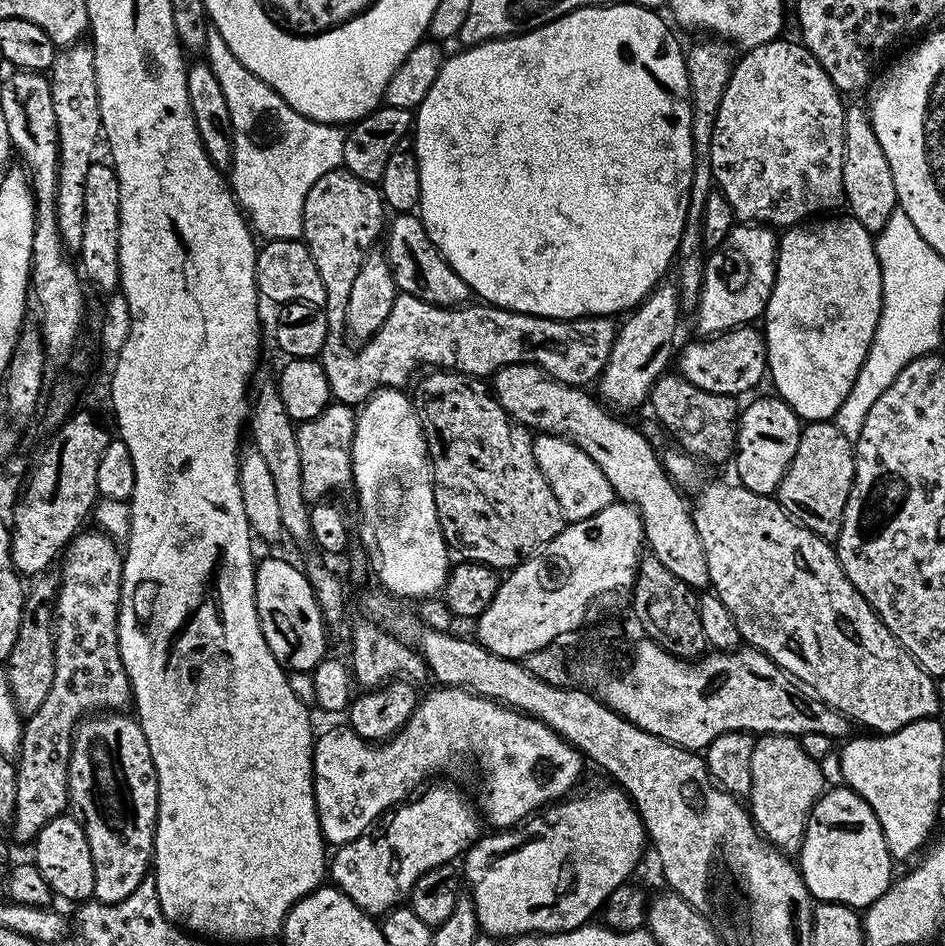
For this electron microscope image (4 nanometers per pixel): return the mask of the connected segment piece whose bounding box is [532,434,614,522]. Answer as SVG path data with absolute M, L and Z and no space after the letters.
M540 434L532 441L534 458L546 474L546 482L550 482L550 490L554 490L554 498L558 498L558 506L562 506L565 521L585 520L606 505L613 503L614 493L610 482L606 482L606 474L598 470L594 458L586 454L576 444L571 444L562 436Z

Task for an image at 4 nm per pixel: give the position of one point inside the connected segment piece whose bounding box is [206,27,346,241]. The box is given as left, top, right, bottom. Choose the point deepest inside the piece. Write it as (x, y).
(277, 154)

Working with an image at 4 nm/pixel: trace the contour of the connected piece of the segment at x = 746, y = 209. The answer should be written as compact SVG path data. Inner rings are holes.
M777 38L768 44L747 49L735 61L712 139L712 179L730 202L737 221L755 222L783 230L807 221L815 212L828 214L841 207L844 199L844 110L842 93L818 66L814 54L795 39Z

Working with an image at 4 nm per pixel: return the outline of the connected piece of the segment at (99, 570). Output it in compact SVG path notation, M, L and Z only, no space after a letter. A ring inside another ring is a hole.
M81 530L76 533L75 536L72 537L72 541L69 542L68 547L64 549L62 553L62 559L59 561L60 564L60 584L58 580L58 587L54 592L54 635L56 638L56 649L54 650L54 686L50 686L50 694L46 694L46 702L42 702L42 706L38 706L38 710L33 716L27 717L23 721L22 731L20 733L20 751L18 753L18 759L15 761L16 765L16 778L18 784L18 800L16 802L16 812L13 813L10 827L12 827L12 832L17 836L20 840L28 840L28 842L35 841L36 836L42 830L42 826L46 826L46 822L50 822L55 816L61 815L68 808L68 759L72 757L72 733L76 730L76 725L80 723L81 720L91 717L93 714L104 714L109 710L124 710L127 706L129 707L130 701L132 700L132 687L130 686L130 682L128 681L128 675L126 674L126 670L122 666L122 658L120 657L120 647L118 646L118 610L120 609L120 587L122 586L122 570L124 569L124 557L122 555L122 548L120 548L115 539L109 536L106 532L101 532L99 530L91 530L92 532L88 532L89 530Z

